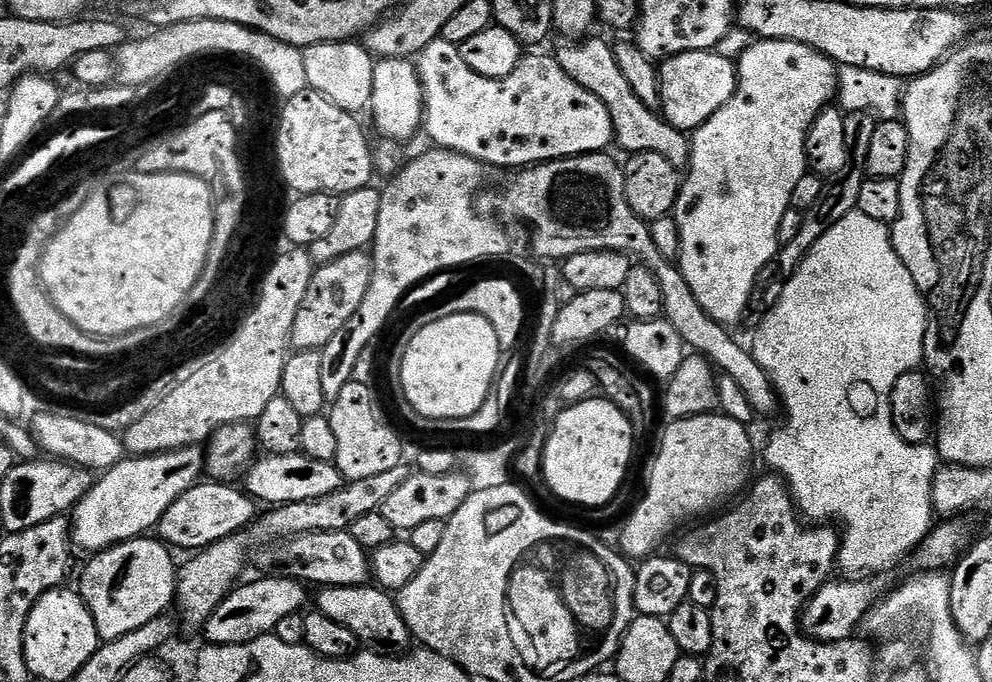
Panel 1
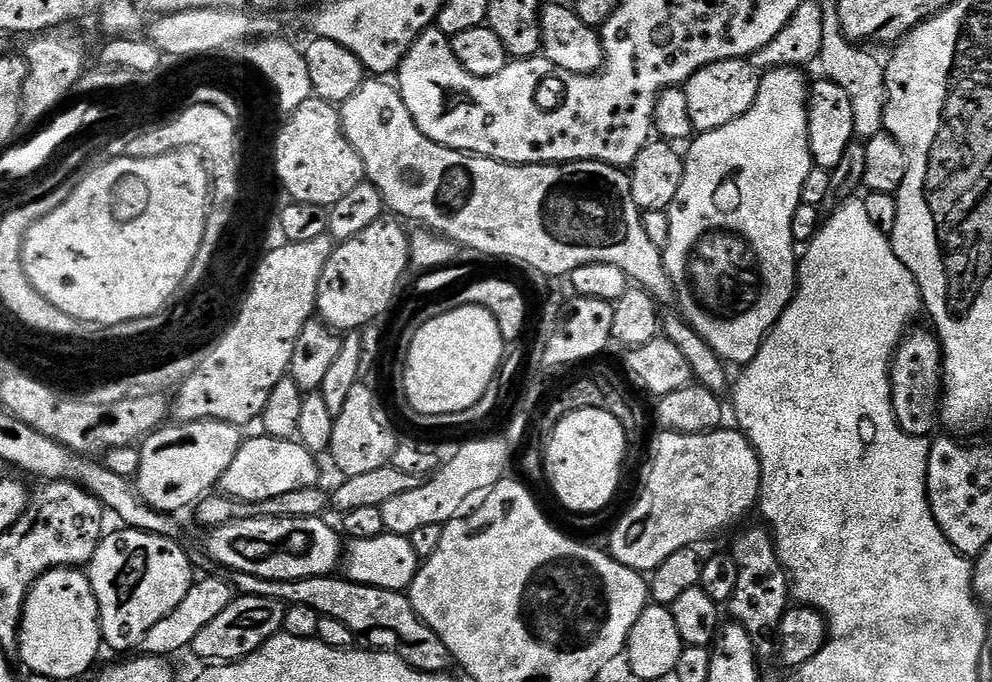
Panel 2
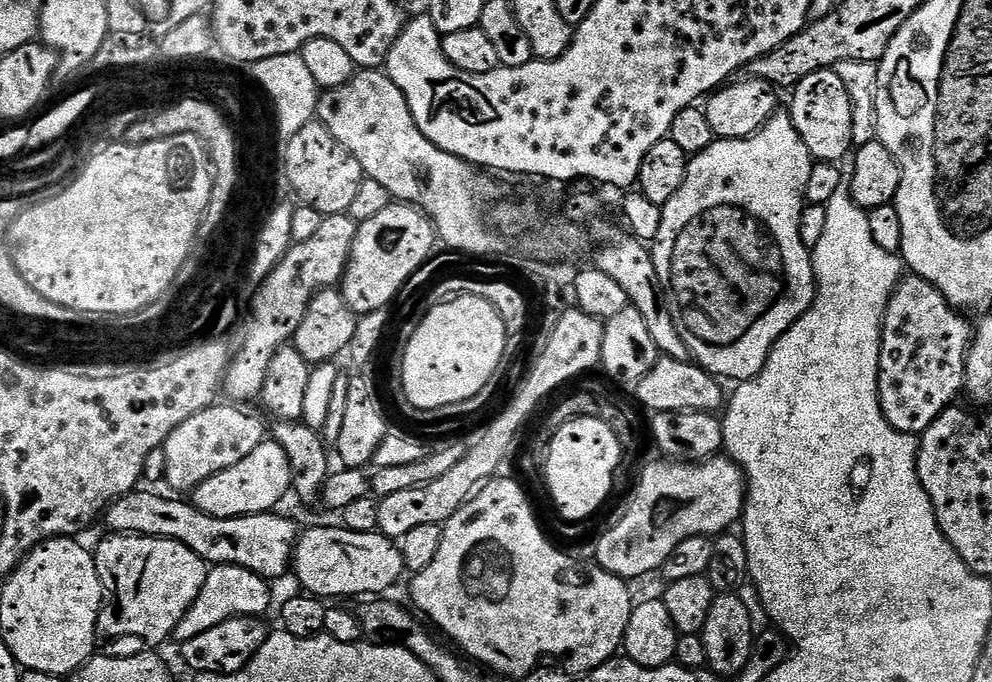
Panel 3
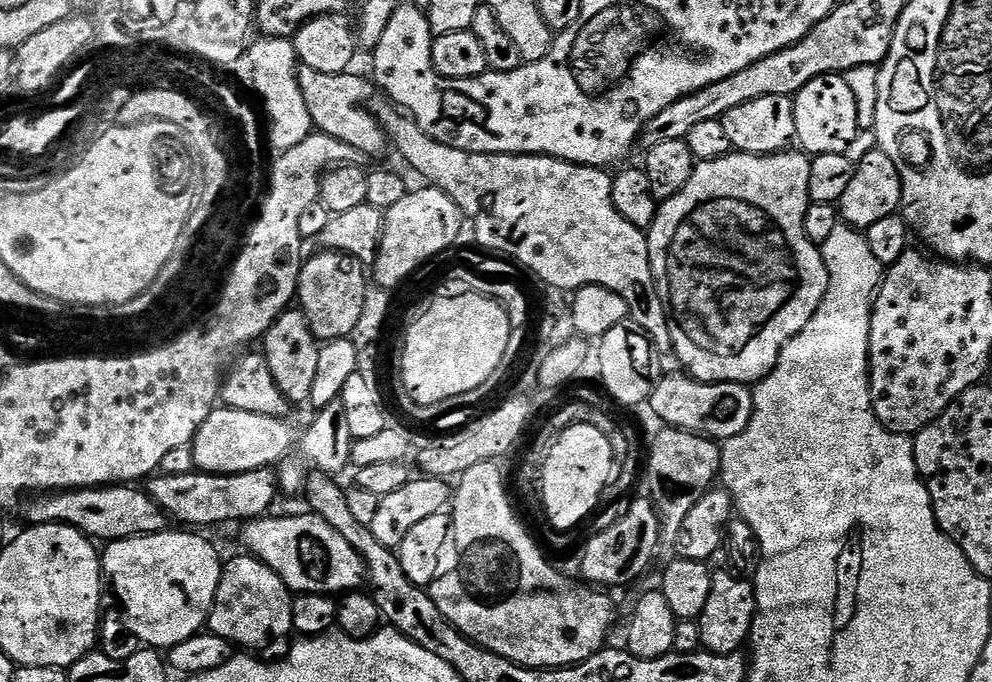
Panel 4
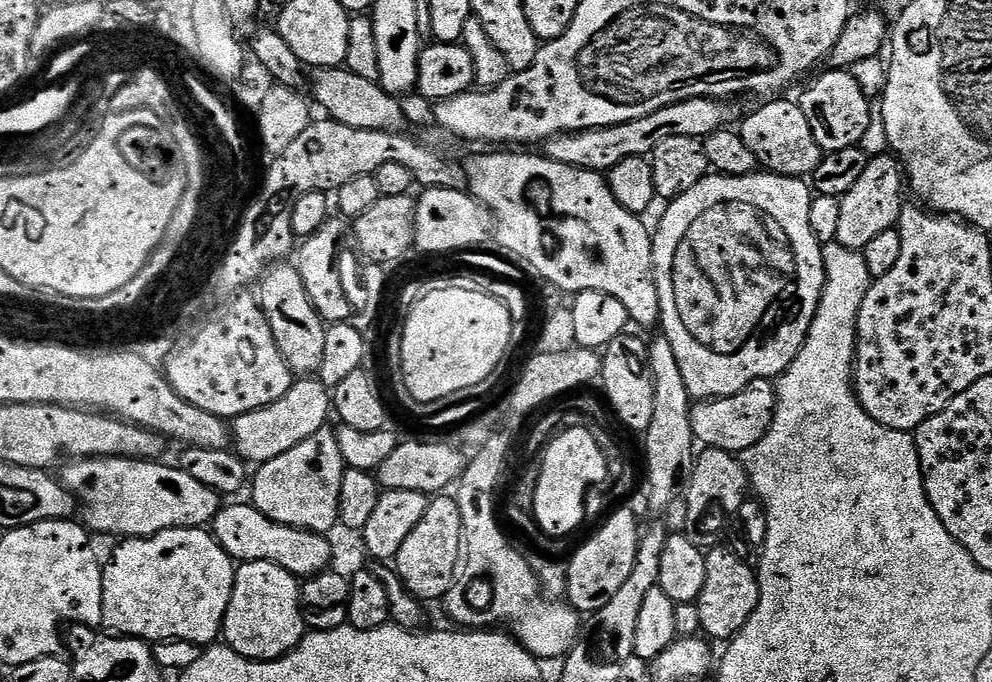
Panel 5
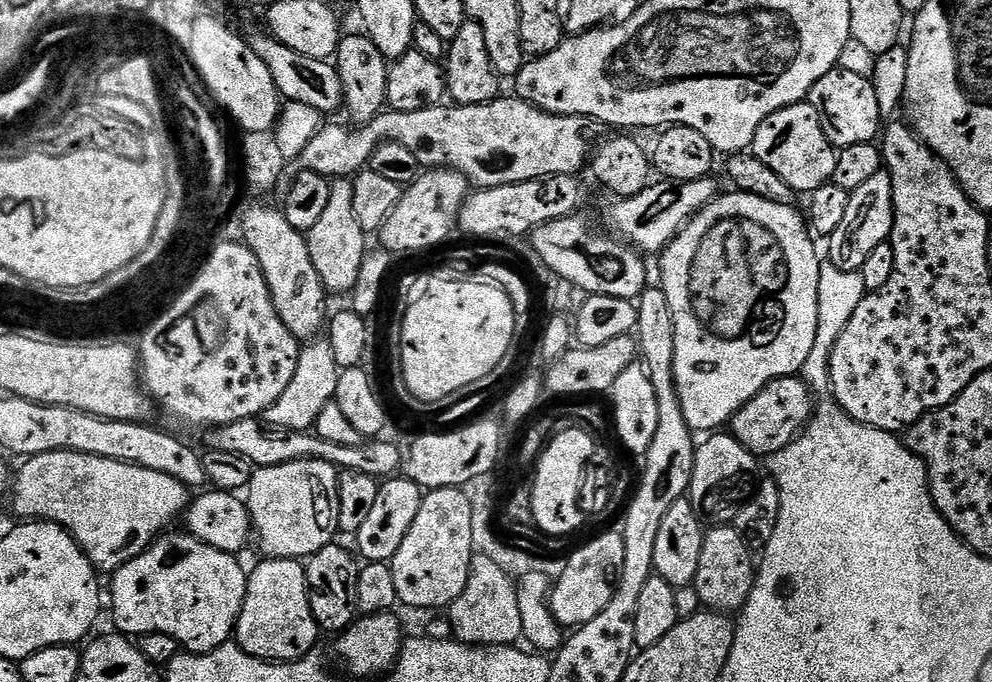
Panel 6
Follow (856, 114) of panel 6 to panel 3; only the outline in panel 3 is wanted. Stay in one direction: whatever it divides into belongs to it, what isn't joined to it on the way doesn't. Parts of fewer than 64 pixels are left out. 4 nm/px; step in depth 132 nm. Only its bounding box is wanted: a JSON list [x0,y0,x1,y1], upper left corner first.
[790,68,854,162]

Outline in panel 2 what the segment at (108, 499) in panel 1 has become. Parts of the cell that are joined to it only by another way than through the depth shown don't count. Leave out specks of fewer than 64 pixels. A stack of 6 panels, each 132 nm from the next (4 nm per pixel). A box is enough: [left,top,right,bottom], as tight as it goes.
[134,420,242,514]

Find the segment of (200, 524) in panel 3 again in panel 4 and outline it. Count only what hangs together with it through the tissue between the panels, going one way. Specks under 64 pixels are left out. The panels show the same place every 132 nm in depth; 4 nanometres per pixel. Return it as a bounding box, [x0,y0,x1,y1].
[24,484,169,542]

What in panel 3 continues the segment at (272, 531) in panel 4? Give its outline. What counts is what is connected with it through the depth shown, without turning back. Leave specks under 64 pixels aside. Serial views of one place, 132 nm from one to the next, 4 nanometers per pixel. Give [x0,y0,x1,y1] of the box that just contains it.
[294,526,406,598]

